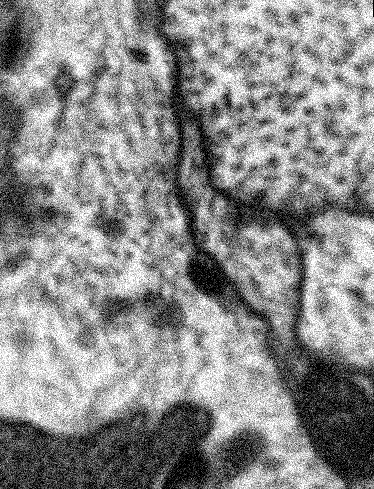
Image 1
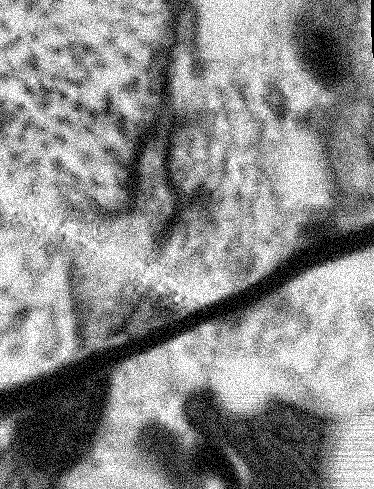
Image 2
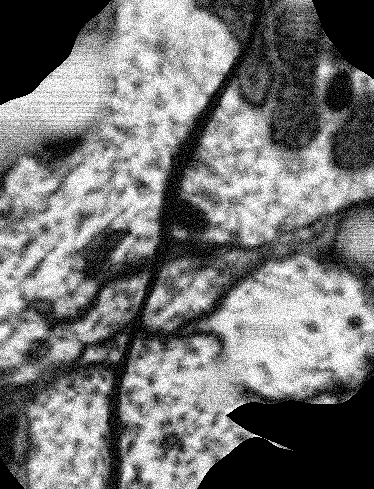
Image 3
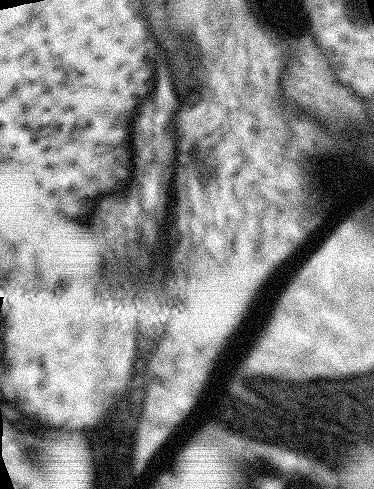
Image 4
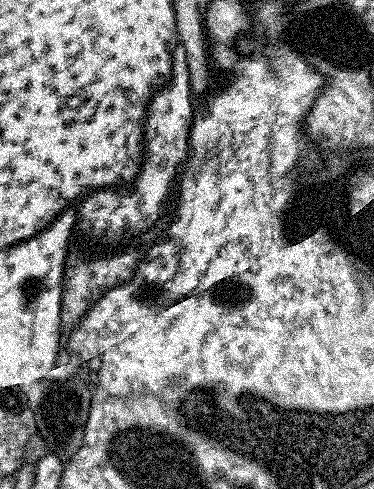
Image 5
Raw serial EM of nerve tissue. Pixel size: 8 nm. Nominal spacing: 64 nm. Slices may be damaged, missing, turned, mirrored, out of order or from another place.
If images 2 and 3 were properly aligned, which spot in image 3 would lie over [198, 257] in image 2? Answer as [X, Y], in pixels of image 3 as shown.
[151, 212]

